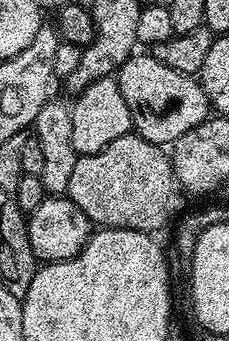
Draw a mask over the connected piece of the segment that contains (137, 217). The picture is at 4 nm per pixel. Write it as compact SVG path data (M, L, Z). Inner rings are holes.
M131 131L115 139L115 143L107 143L95 155L78 156L71 170L67 196L94 226L153 235L156 229L164 227L169 217L169 196L173 189L175 178L170 154Z

